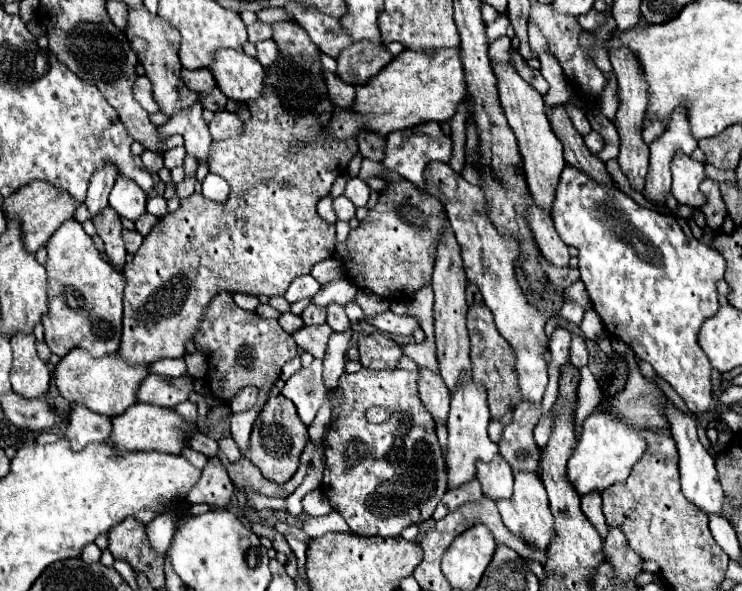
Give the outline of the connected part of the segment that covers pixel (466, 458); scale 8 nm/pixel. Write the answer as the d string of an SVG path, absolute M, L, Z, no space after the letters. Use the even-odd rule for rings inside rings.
M460 382L452 394L448 412L448 446L446 446L446 468L448 468L448 490L458 488L476 478L476 462L492 460L498 454L498 444L488 438L490 410L486 402L486 390L478 382Z

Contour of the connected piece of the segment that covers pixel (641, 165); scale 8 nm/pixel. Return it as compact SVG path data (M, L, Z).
M620 48L620 50L612 50L610 52L610 62L614 66L614 74L618 78L618 98L620 98L620 106L618 106L618 112L616 112L616 118L614 118L614 124L616 124L616 130L620 134L620 154L618 154L618 164L620 164L620 170L626 174L626 178L630 180L630 186L638 192L644 190L644 178L646 178L646 172L648 172L648 146L644 144L642 140L642 120L644 120L644 110L648 106L648 84L642 76L642 68L638 64L638 60L626 50L626 48Z

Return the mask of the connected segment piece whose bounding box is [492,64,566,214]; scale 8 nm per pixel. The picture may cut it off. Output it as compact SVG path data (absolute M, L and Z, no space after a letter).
M492 64L494 76L498 80L500 90L500 104L504 108L504 114L508 118L510 128L514 130L520 146L520 154L524 158L524 174L528 180L530 194L534 202L544 208L546 214L552 210L552 202L556 196L556 186L560 180L560 172L566 166L566 160L562 156L562 144L554 136L548 118L544 116L544 100L542 94L538 94L528 82L520 78L520 74L510 64Z

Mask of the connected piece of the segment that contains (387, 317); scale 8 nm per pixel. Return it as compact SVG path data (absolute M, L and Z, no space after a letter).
M384 312L378 314L376 318L366 318L372 326L376 326L382 332L390 332L390 334L402 334L402 336L412 336L416 328L420 328L418 318L412 316L398 316L394 312Z

